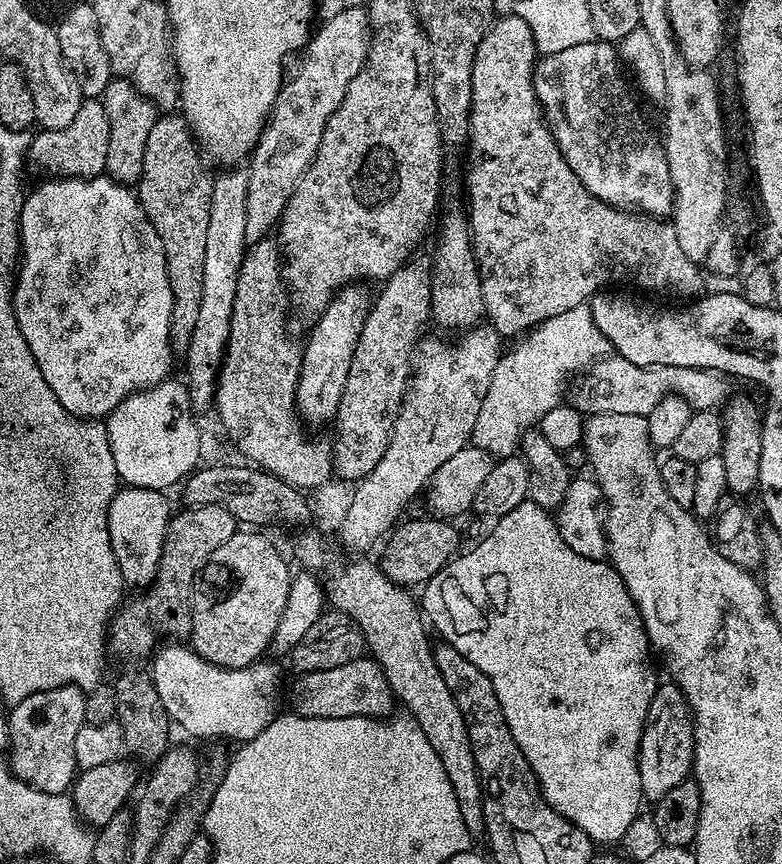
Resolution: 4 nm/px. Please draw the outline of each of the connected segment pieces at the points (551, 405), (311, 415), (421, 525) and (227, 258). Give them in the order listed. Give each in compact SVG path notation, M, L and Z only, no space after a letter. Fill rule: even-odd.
M588 306L566 310L566 314L554 314L554 318L533 328L520 342L513 352L505 351L498 366L494 366L490 390L486 390L486 398L482 398L482 410L478 410L478 422L474 422L471 443L493 458L513 455L517 451L521 436L542 419L546 410L554 410L561 403L560 395L568 384L568 375L591 368L596 361L603 360L610 352L608 339L596 325L592 309Z
M364 286L340 289L323 312L316 325L303 341L304 357L300 367L300 381L296 384L296 411L305 421L317 420L324 424L335 421L336 411L342 402L342 390L346 386L346 374L350 374L350 361L358 346L358 334L368 317L370 292Z
M444 518L431 519L405 519L393 527L386 540L388 545L384 548L384 557L378 560L378 567L384 571L386 578L405 586L423 586L434 573L445 568L448 561L461 551L460 532L452 525L455 523Z
M232 166L212 181L210 223L206 225L206 263L202 266L202 307L198 309L198 322L188 343L188 378L186 385L193 409L200 410L216 398L216 382L224 351L228 348L230 322L238 290L240 267L246 255L246 186L248 174L243 167Z

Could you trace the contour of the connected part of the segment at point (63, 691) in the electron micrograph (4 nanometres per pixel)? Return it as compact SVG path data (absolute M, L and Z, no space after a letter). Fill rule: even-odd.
M63 684L54 690L30 694L30 698L11 709L8 716L10 767L19 780L50 794L67 793L71 789L78 775L74 738L85 723L85 695L85 689Z

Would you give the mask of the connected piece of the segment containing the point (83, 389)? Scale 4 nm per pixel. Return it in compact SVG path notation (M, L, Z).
M107 174L87 178L70 176L44 179L48 180L42 181L29 196L27 193L20 206L20 254L12 286L12 309L22 330L22 338L26 338L26 346L30 346L34 362L38 362L38 370L42 370L42 378L46 378L46 386L54 390L58 402L66 406L71 416L79 416L81 420L100 420L107 418L132 393L150 389L169 379L174 349L170 338L172 291L170 274L166 270L166 254L162 250L158 230L154 230L150 218L146 218L139 195L129 185L120 184Z

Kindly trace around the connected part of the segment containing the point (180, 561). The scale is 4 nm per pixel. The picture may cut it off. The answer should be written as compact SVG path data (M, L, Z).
M188 506L183 509L185 512L180 512L171 517L168 521L168 537L164 539L164 553L160 559L160 569L156 572L156 579L148 585L147 588L143 589L132 601L127 604L127 602L121 603L119 605L118 611L113 615L110 621L110 635L107 637L106 644L116 656L121 656L124 660L140 660L145 656L145 658L151 657L153 655L154 649L157 647L156 636L168 636L164 638L171 638L176 642L184 642L189 639L192 635L192 588L196 585L196 577L200 575L200 571L204 569L204 564L210 557L214 554L214 550L218 550L218 546L222 546L222 542L230 542L230 538L238 531L238 521L234 514L230 514L230 510L226 510L222 506L202 506L197 508L195 506Z

